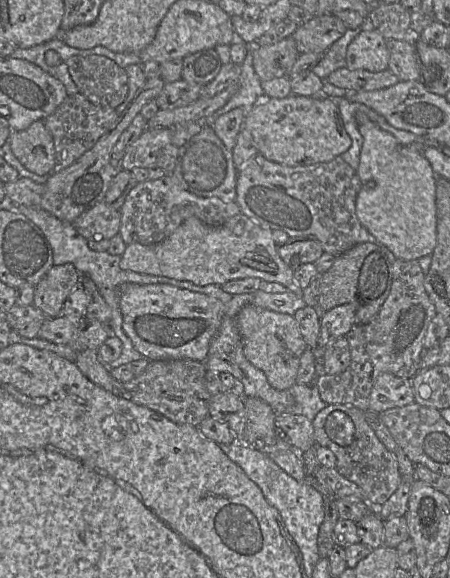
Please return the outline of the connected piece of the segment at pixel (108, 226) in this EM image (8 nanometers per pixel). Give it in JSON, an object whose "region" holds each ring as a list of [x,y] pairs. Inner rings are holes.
{"region":[[[105,201],[78,216],[73,227],[86,239],[105,238],[117,235],[121,226],[120,210],[111,208]]]}

